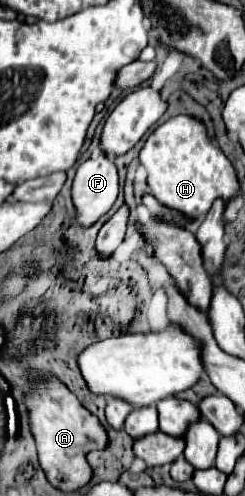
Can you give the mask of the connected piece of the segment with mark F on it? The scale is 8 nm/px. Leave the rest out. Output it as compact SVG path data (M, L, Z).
M104 154L78 166L72 184L72 202L76 208L76 224L80 228L94 226L116 202L118 172Z

